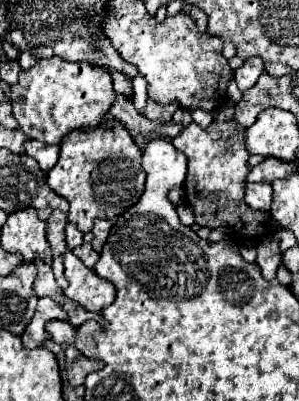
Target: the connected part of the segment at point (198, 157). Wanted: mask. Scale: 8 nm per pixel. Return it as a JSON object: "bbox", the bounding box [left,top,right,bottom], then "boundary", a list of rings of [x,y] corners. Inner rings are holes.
{"bbox":[173,121,267,241],"boundary":[[[213,121],[209,127],[189,123],[173,137],[173,147],[183,151],[189,161],[185,179],[187,201],[195,211],[195,221],[203,227],[235,227],[235,235],[245,241],[259,241],[267,233],[267,213],[253,211],[244,201],[246,177],[249,173],[249,151],[245,147],[245,127],[237,121]]]}

